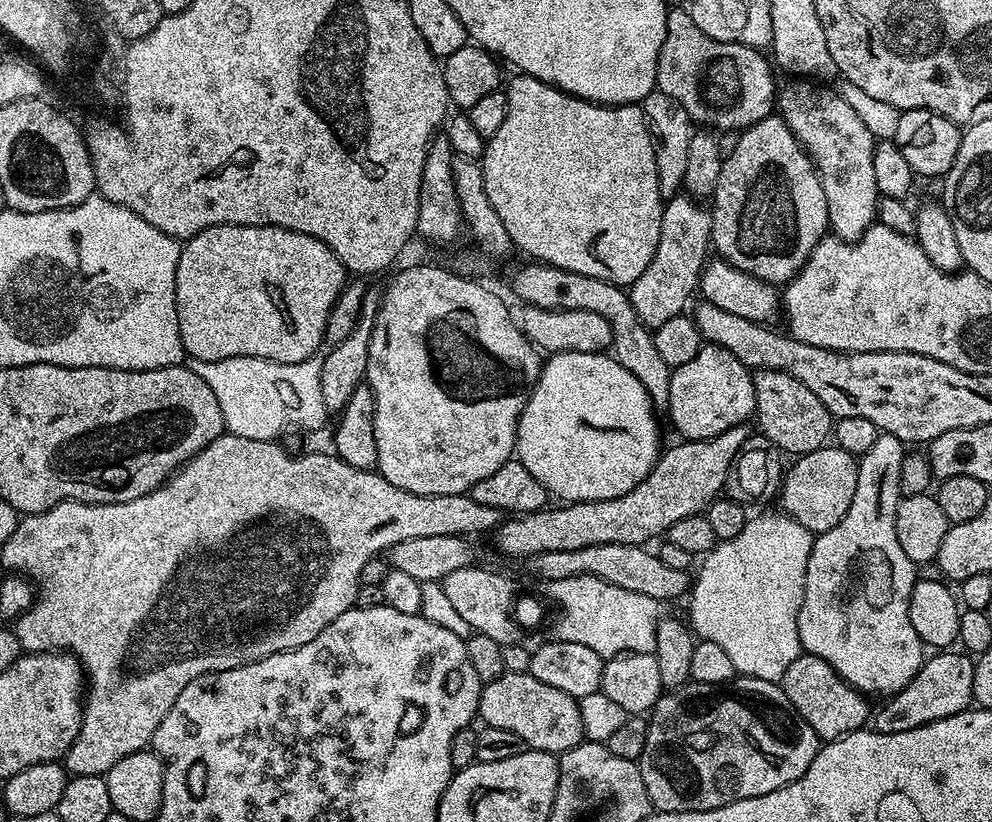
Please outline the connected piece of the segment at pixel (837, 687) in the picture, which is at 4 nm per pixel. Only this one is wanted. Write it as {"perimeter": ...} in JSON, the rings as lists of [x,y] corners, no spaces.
{"perimeter":[[[807,654],[794,658],[794,662],[790,662],[786,674],[782,674],[778,683],[786,698],[790,698],[790,706],[794,706],[794,710],[798,710],[798,714],[802,714],[806,722],[810,722],[814,734],[819,736],[821,741],[839,740],[852,732],[861,731],[867,725],[864,724],[867,720],[869,723],[869,697],[851,688],[836,673],[834,666],[822,662],[822,658]]]}

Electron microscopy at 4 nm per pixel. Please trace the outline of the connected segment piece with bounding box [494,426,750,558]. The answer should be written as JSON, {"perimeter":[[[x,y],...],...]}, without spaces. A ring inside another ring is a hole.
{"perimeter":[[[744,426],[731,428],[705,440],[681,439],[680,444],[674,445],[673,448],[665,447],[656,459],[656,465],[650,470],[650,474],[646,474],[642,483],[618,498],[578,500],[560,506],[564,508],[545,506],[538,512],[525,512],[519,518],[505,519],[494,529],[496,548],[504,556],[529,558],[544,551],[581,550],[582,547],[602,546],[603,543],[647,545],[647,540],[652,540],[655,536],[663,537],[668,533],[674,522],[701,515],[725,491],[730,466],[738,450],[742,450],[742,446],[748,441],[750,432],[746,429]]]}

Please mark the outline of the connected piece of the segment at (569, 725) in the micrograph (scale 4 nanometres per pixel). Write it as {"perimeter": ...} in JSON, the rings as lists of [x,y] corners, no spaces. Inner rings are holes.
{"perimeter":[[[505,672],[494,682],[483,685],[478,716],[489,728],[518,734],[525,746],[538,752],[559,754],[578,746],[585,739],[576,697],[562,694],[562,690],[554,690],[554,686],[546,686],[546,682],[538,682],[538,678],[529,676],[527,672]]]}

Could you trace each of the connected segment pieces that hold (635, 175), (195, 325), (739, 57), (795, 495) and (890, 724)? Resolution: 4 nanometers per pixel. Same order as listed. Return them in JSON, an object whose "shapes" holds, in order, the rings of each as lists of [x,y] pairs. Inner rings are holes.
{"shapes":[[[[513,75],[513,80],[506,84],[508,105],[506,118],[498,134],[487,137],[484,146],[484,181],[486,195],[490,197],[490,206],[498,214],[502,226],[506,226],[506,234],[510,234],[513,249],[525,252],[525,257],[541,264],[549,264],[562,270],[570,270],[574,274],[586,274],[590,278],[602,278],[612,284],[630,286],[638,278],[642,278],[642,270],[650,266],[654,254],[658,250],[658,238],[662,230],[662,214],[664,213],[665,197],[660,194],[658,186],[658,166],[656,165],[656,148],[652,144],[652,135],[648,129],[648,120],[640,104],[591,104],[569,92],[562,91],[552,84],[542,82],[533,76]]],[[[245,224],[210,226],[183,241],[178,258],[176,305],[178,306],[178,330],[184,343],[184,351],[189,357],[192,355],[194,359],[205,360],[208,364],[214,363],[215,360],[226,362],[230,358],[238,358],[239,356],[253,356],[254,358],[273,360],[283,364],[302,362],[321,351],[324,344],[326,320],[330,318],[330,310],[345,283],[346,269],[344,263],[336,257],[334,250],[330,250],[330,246],[318,242],[318,238],[310,238],[310,234],[302,234],[278,226],[246,226]]],[[[672,8],[666,18],[666,42],[662,42],[656,63],[656,88],[662,94],[674,98],[697,125],[708,130],[719,130],[721,133],[739,133],[751,124],[757,124],[762,118],[773,115],[774,105],[778,100],[778,83],[772,77],[774,68],[769,57],[764,55],[759,48],[704,36],[702,30],[694,26],[691,12],[683,8]]],[[[825,446],[791,462],[778,493],[778,501],[784,507],[781,509],[813,534],[838,526],[846,510],[850,510],[850,502],[854,502],[854,490],[858,486],[857,457],[841,448]]],[[[940,650],[929,655],[918,675],[902,691],[883,701],[884,709],[874,716],[875,731],[902,734],[902,730],[918,730],[918,726],[969,711],[973,703],[975,669],[973,657],[960,650]]]]}

